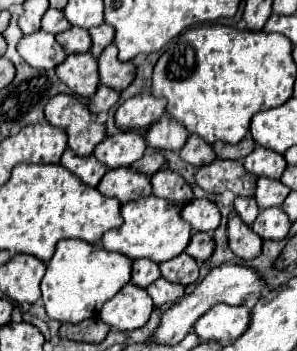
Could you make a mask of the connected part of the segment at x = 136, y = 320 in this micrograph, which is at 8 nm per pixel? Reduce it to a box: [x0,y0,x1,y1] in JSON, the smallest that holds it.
[100,283,154,331]

